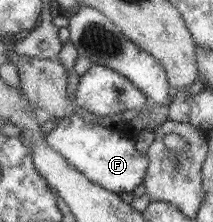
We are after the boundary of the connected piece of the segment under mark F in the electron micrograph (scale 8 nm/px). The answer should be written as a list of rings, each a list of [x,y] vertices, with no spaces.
[[[77,113],[61,119],[44,137],[46,145],[62,155],[79,173],[113,193],[132,193],[144,180],[148,157],[135,150],[136,136],[107,126],[94,124]]]

